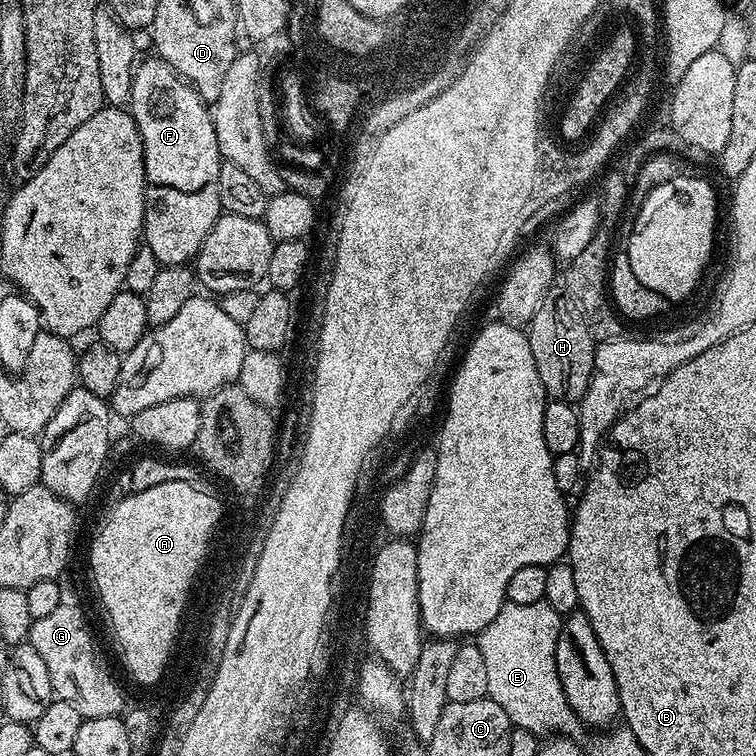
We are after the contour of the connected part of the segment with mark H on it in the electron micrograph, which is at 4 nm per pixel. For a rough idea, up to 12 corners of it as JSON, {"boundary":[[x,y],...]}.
{"boundary":[[545,296],[526,335],[545,393],[579,402],[596,344],[575,300]]}

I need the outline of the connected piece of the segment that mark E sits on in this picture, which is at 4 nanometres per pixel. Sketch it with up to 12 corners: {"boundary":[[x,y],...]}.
{"boundary":[[505,603],[478,634],[487,699],[537,738],[574,720],[561,613]]}

